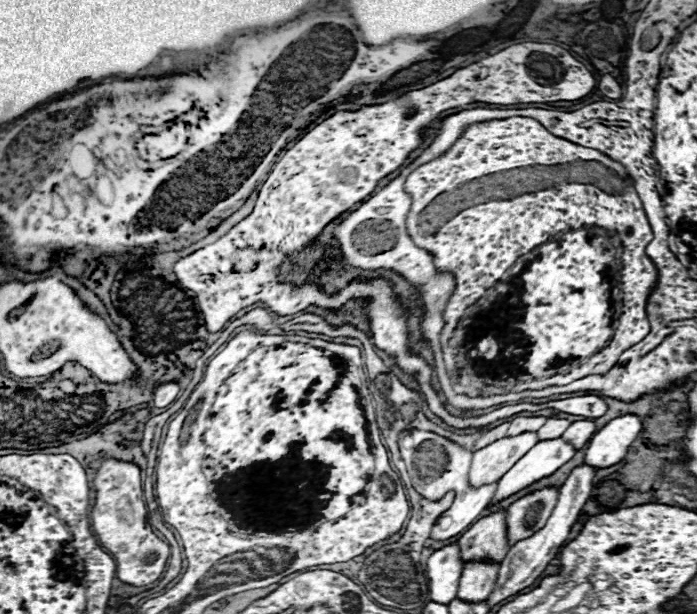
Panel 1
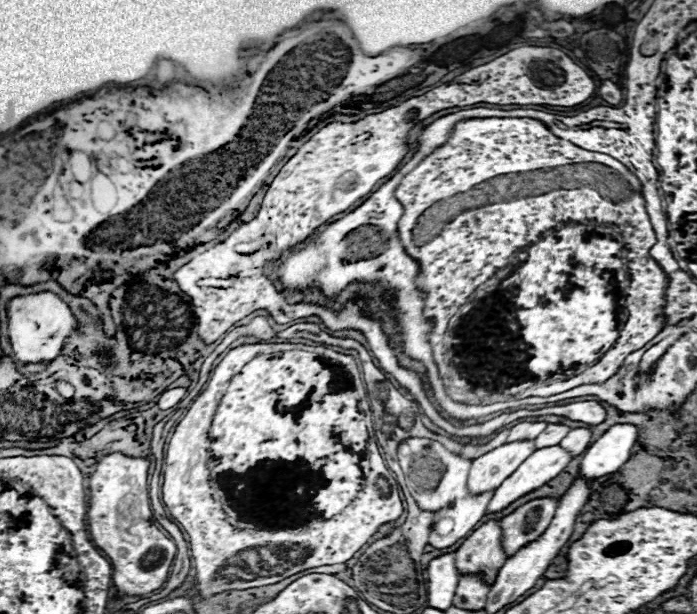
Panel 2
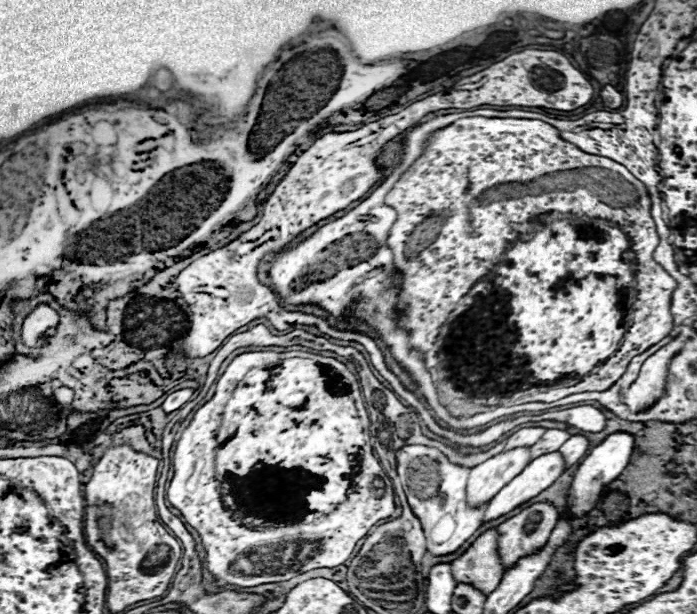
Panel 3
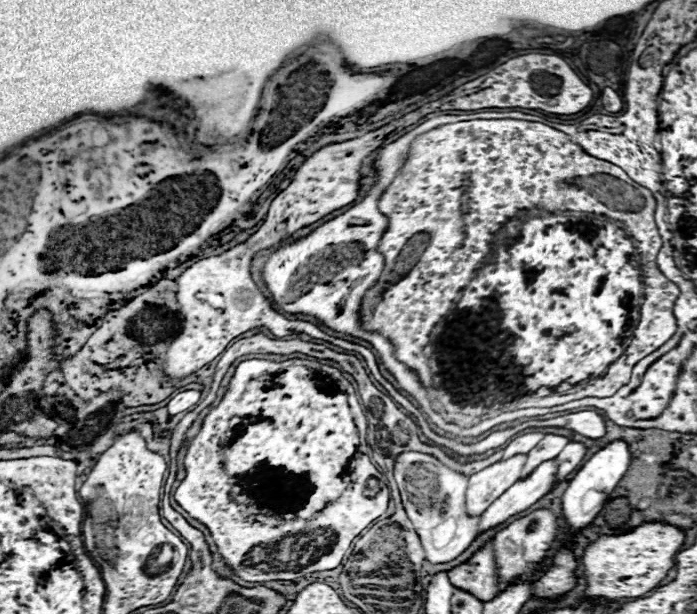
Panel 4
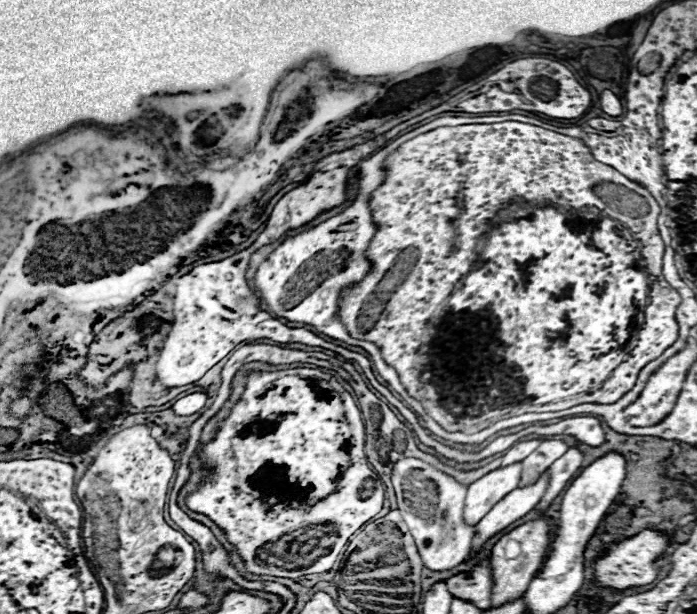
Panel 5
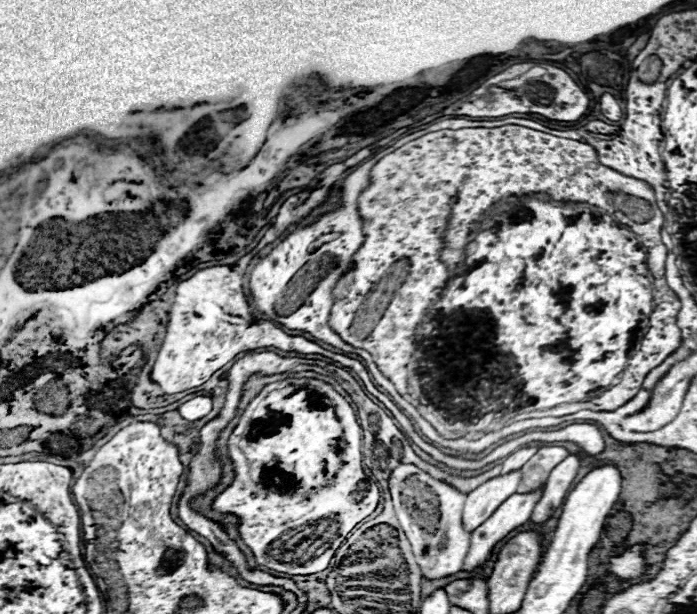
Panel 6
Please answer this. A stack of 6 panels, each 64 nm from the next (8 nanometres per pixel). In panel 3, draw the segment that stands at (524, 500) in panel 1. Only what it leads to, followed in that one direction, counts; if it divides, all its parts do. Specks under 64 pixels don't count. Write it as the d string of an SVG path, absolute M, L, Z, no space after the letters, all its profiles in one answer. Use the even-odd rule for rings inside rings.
M536 502L502 522L498 526L498 550L504 568L544 546L556 520L558 510L552 504Z

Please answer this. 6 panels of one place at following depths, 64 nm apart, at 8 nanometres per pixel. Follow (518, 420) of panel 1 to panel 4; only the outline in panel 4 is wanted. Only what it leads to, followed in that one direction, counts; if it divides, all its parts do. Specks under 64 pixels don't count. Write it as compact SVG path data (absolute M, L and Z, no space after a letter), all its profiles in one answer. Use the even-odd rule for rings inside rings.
M522 432L522 434L518 434L518 436L512 438L510 444L504 448L504 458L514 456L514 454L520 454L520 452L528 454L528 452L542 440L542 436L544 436L542 432Z

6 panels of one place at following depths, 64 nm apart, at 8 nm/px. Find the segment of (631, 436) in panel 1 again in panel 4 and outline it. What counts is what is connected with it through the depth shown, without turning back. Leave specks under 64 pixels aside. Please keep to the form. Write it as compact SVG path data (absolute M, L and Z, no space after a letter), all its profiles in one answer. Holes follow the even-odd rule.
M614 440L606 444L596 454L592 454L590 460L582 464L582 468L570 480L570 486L562 496L562 514L568 528L584 528L594 520L594 516L602 510L604 502L610 498L610 492L614 490L614 486L626 474L628 466L630 466L630 448L624 440Z

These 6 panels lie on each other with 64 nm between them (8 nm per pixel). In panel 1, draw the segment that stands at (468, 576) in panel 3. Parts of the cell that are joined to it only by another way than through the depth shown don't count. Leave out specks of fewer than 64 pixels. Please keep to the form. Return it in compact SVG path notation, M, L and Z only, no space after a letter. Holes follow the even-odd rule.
M496 510L488 516L480 518L466 530L458 540L462 560L476 560L476 558L490 558L500 562L510 544L508 544L508 528L506 528L506 512Z

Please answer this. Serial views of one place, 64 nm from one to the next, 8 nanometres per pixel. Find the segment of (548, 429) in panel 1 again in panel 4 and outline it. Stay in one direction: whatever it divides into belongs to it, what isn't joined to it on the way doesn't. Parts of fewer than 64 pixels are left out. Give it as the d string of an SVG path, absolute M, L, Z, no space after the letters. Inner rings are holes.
M546 434L544 440L542 440L534 450L528 452L528 460L526 460L526 464L524 464L522 478L524 478L526 474L530 474L530 472L538 466L538 462L544 462L544 460L548 460L548 458L556 458L556 456L560 454L560 450L566 446L566 442L568 442L566 436Z

